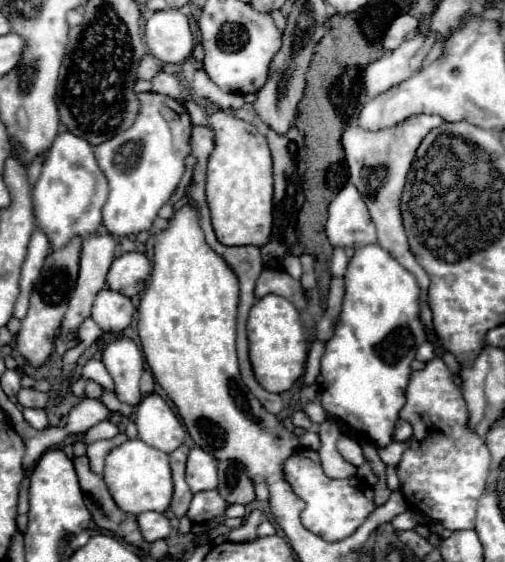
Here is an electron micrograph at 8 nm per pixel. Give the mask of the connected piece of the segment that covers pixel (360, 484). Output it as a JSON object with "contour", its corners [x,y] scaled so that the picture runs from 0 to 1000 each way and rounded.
{"contour":[[[596,797],[564,822],[564,851],[576,861],[580,875],[604,893],[604,907],[596,911],[596,929],[608,943],[636,954],[648,964],[667,964],[695,954],[743,907],[739,872],[719,851],[691,854],[655,854],[640,843],[632,808],[612,797]]]}

